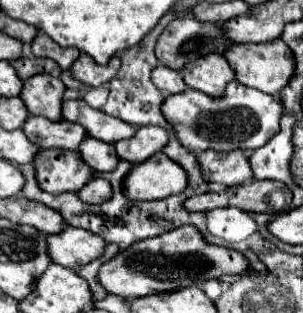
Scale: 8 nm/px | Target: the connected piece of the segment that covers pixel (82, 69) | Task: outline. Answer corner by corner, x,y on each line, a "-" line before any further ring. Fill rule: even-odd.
82,53
74,61
74,65
72,65
70,71
72,71
72,77
78,79
80,83
84,83
88,87
98,87
98,85
108,83
116,75
118,67
120,67
120,59
118,57
112,57
110,63
102,67
102,65
94,63
94,59
90,59
90,55

